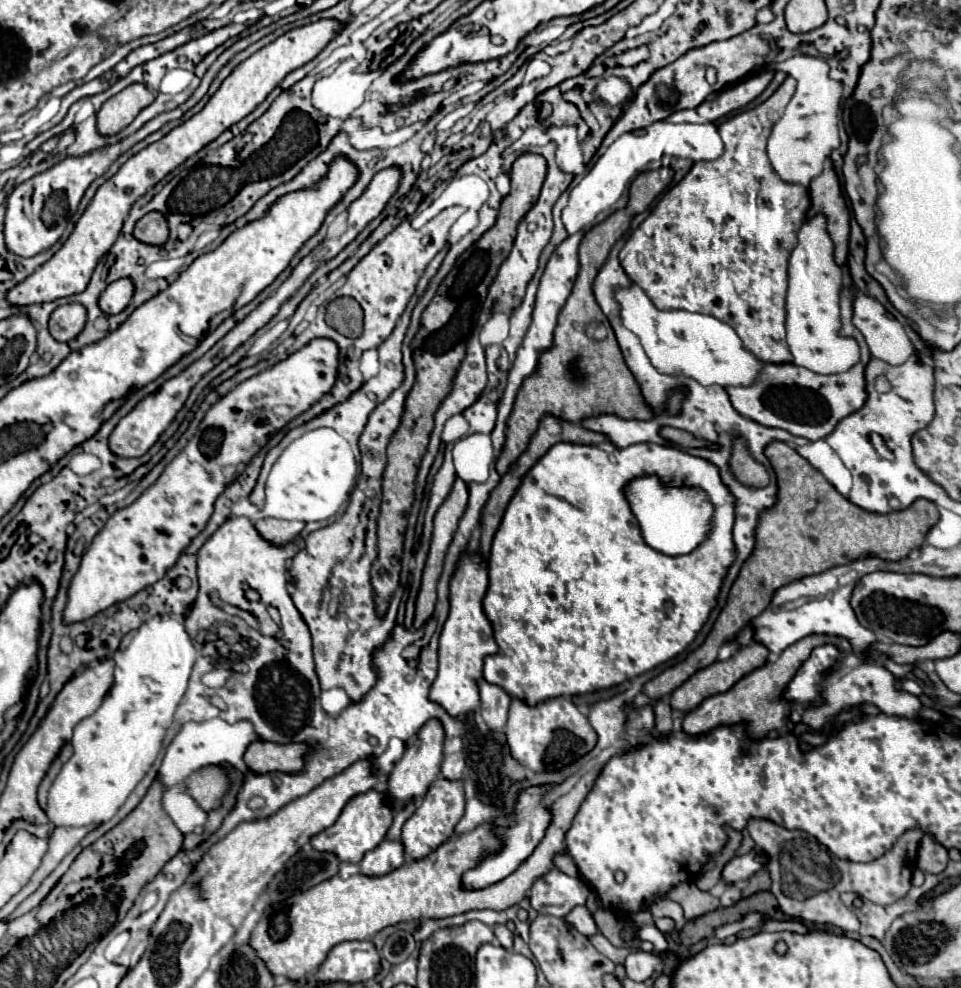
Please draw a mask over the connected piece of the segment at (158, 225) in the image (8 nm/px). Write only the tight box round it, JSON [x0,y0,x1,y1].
[133,212,169,246]

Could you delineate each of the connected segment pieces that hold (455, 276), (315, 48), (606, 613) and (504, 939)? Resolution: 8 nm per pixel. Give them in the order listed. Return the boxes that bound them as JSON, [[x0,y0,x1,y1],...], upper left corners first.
[[371,154,547,616],[7,20,341,306],[483,442,737,704],[493,924,513,950]]

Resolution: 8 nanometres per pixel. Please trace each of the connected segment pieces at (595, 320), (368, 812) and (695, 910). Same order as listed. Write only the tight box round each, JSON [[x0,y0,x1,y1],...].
[[497,166,673,476],[311,790,395,862],[665,882,719,920]]

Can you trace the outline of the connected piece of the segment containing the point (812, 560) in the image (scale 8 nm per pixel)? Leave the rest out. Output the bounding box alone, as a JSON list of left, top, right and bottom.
[695,442,939,668]

